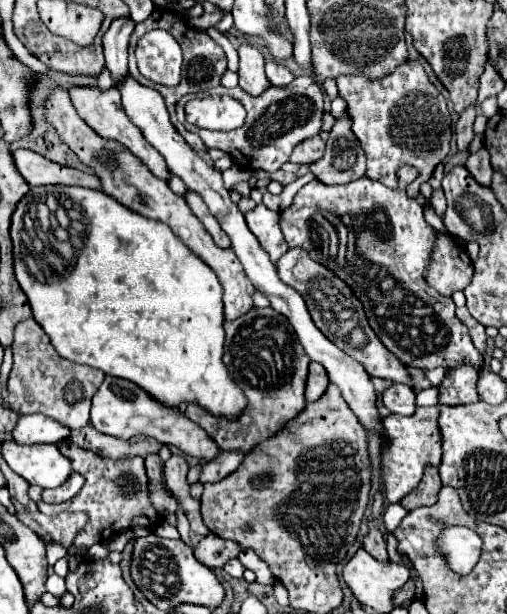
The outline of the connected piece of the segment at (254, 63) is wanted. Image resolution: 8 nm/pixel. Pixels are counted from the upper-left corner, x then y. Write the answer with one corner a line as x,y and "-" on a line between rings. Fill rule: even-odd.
242,43
238,49
238,57
240,57
240,87
250,93
250,95
260,95
266,87
270,87
270,81
264,75
264,57
262,53
248,45

